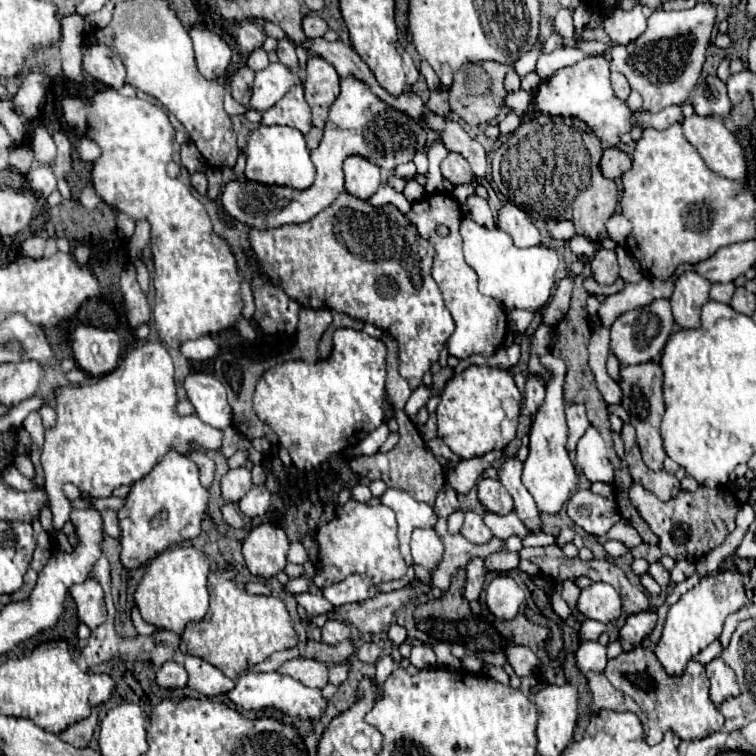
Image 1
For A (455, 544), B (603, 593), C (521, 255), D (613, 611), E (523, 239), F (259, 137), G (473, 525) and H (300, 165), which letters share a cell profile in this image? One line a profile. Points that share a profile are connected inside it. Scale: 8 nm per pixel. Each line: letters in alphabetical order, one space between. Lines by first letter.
A
B D
C
E
F H
G

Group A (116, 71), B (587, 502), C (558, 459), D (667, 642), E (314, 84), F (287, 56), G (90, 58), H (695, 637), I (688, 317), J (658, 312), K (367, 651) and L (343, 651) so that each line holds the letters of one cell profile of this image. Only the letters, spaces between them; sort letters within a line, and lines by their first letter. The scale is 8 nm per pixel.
A G
B
C
D H
E
F
I
J
K
L

